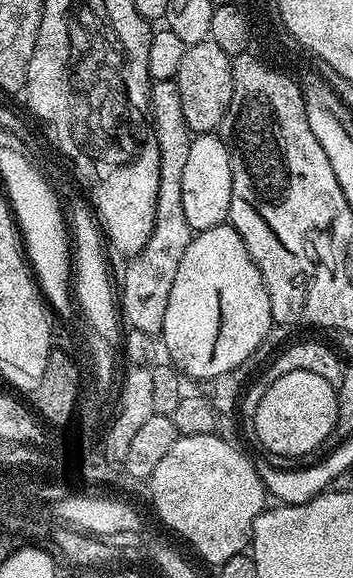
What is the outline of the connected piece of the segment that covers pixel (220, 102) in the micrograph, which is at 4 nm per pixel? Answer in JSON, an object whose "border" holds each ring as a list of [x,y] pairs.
{"border":[[[210,38],[188,47],[174,81],[181,98],[181,114],[185,116],[192,133],[215,132],[222,125],[233,98],[233,76],[231,58]]]}

